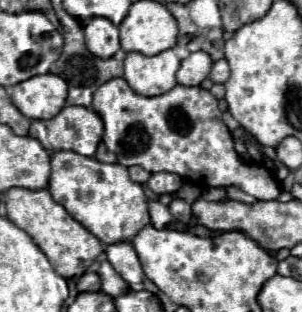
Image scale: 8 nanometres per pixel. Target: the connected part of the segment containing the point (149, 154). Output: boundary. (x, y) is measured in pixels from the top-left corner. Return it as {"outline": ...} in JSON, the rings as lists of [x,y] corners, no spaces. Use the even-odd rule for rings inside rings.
{"outline":[[[116,77],[96,89],[92,109],[104,121],[102,141],[116,153],[118,163],[124,167],[140,165],[150,173],[170,171],[196,185],[234,185],[262,201],[278,199],[280,195],[280,185],[270,169],[256,163],[244,163],[238,157],[232,133],[222,121],[218,99],[202,87],[176,85],[162,95],[142,97],[134,93],[122,77]],[[178,115],[184,119],[182,125],[178,125]]]}

